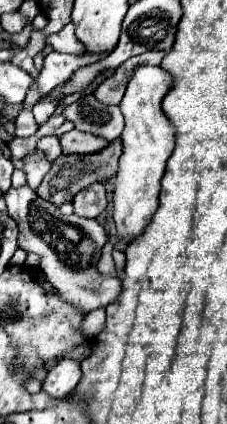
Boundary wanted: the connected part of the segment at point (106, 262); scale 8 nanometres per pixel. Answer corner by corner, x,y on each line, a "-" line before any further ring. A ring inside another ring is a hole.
107,241
107,243
103,246
100,260
97,263
97,268
101,274
116,277
118,273
112,257
113,248
114,245
110,241

